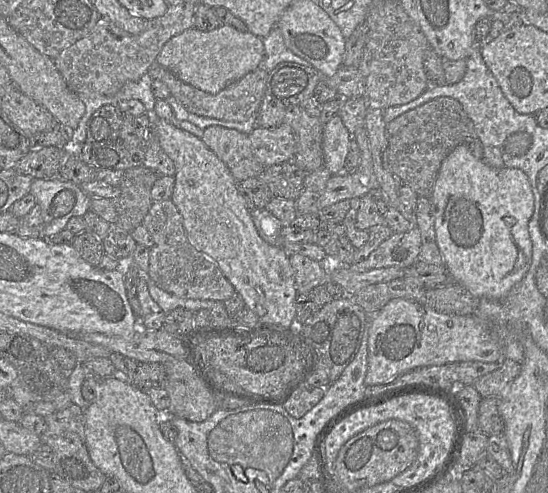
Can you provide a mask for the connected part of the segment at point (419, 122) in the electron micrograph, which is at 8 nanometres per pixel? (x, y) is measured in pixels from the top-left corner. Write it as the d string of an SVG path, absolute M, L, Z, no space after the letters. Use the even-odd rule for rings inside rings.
M438 97L404 112L386 124L388 139L388 158L393 173L410 186L418 197L430 197L443 160L459 145L467 145L473 155L483 158L483 147L476 134L474 124L456 99Z

